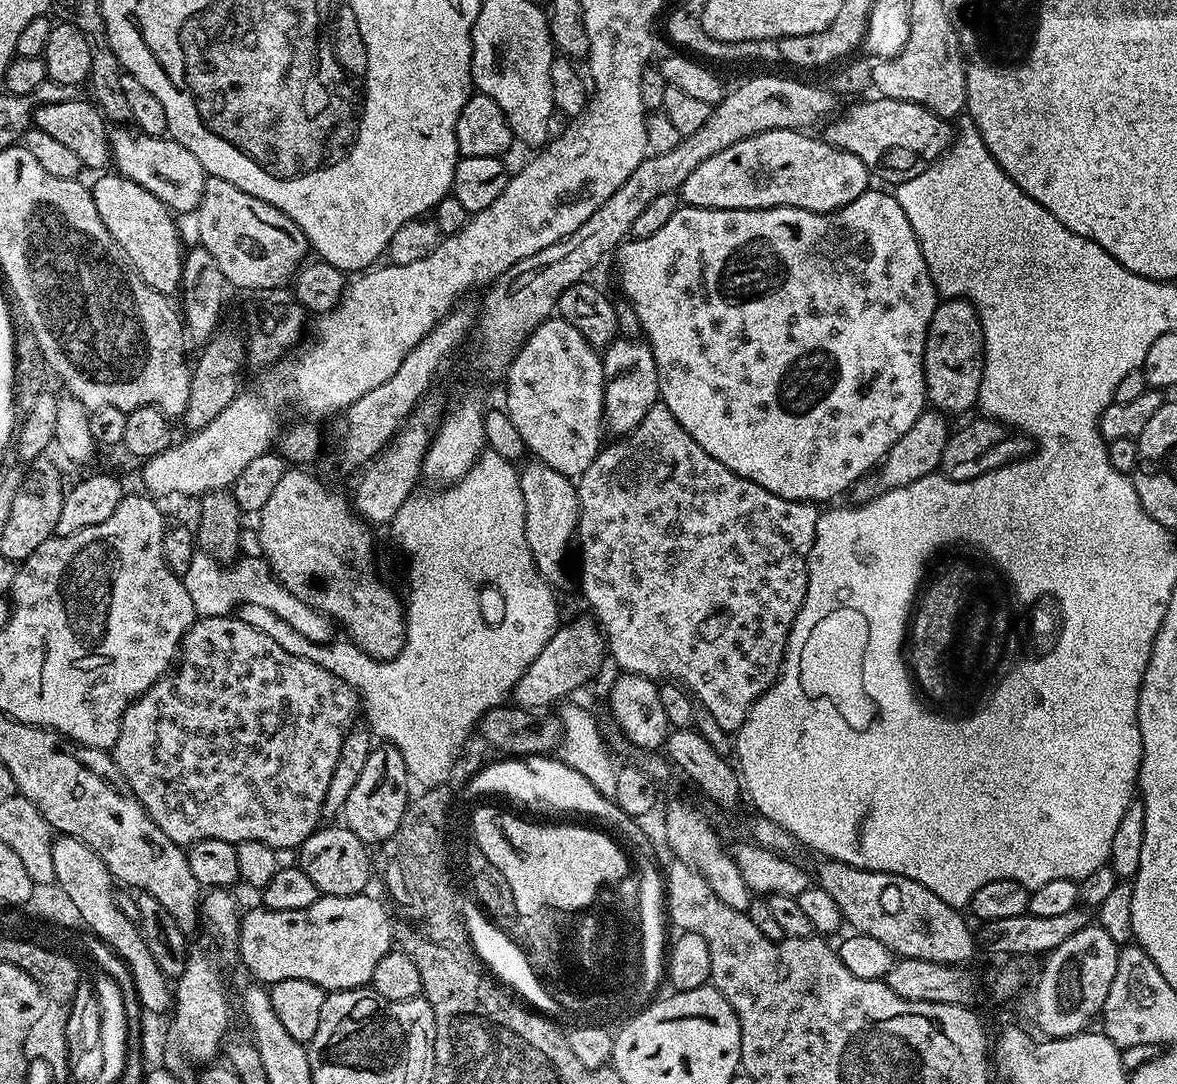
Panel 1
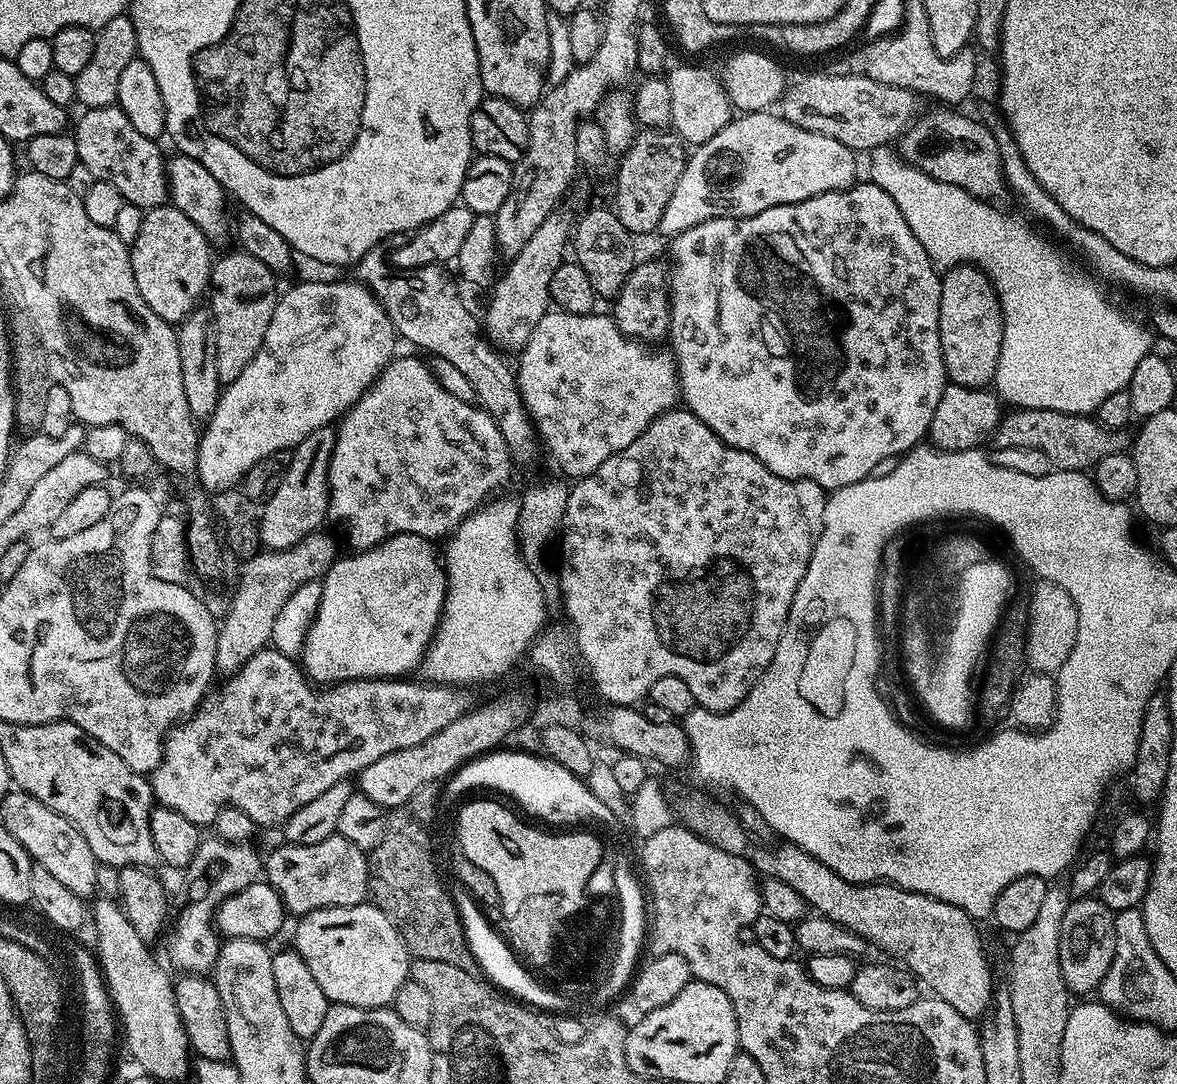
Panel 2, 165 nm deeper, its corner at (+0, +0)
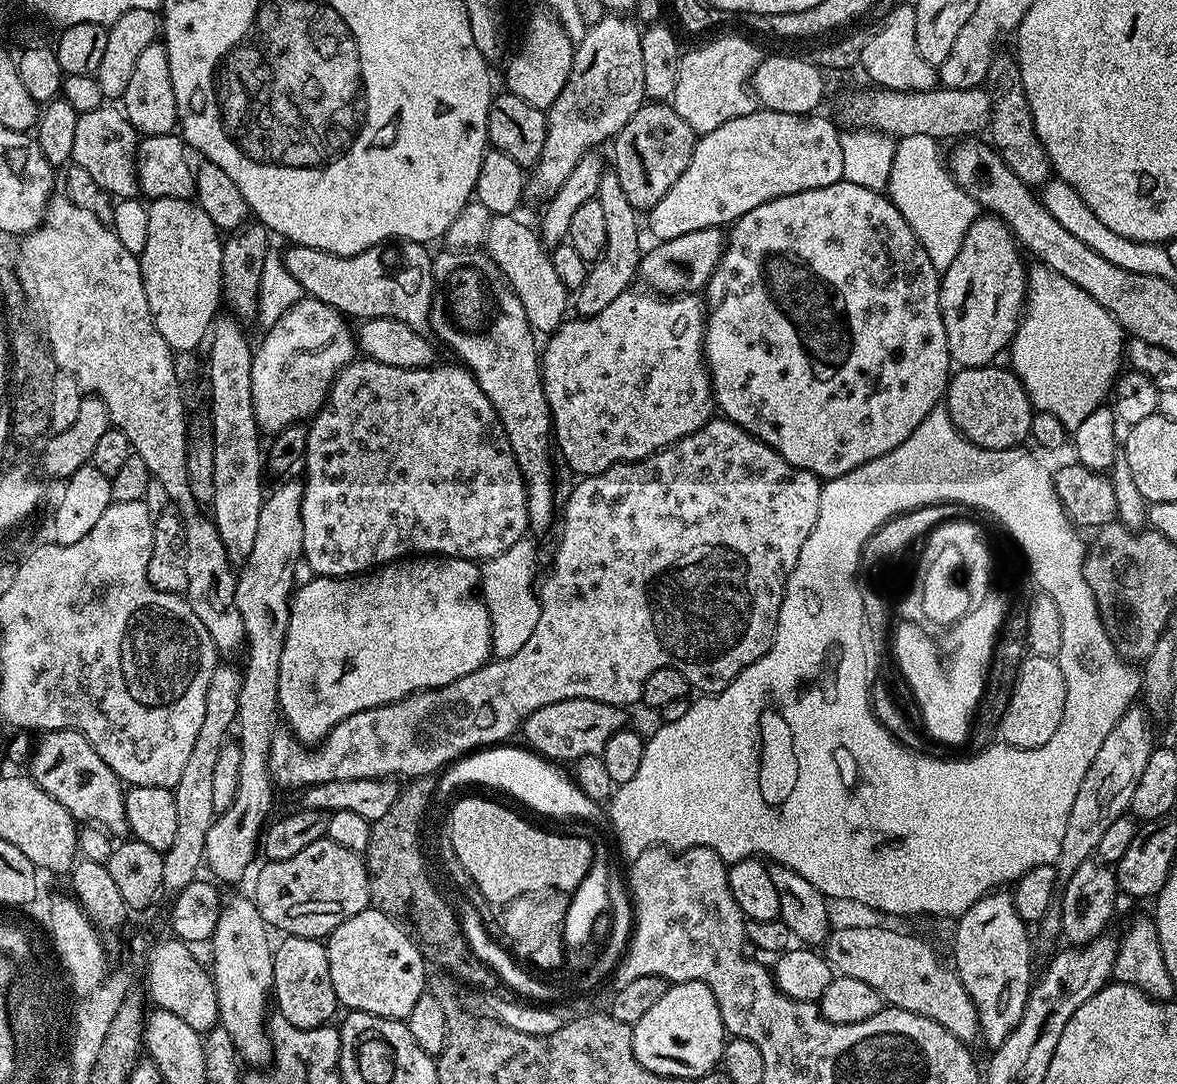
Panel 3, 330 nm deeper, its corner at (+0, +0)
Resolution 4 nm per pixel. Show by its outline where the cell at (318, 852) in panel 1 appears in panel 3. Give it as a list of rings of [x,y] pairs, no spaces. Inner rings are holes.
[[[325,838],[310,842],[310,846],[306,846],[306,850],[301,850],[299,854],[294,854],[294,858],[269,860],[261,865],[254,893],[256,908],[262,914],[264,923],[275,931],[277,928],[280,934],[327,938],[342,921],[369,907],[368,870],[363,855],[354,850],[346,850],[333,840]]]

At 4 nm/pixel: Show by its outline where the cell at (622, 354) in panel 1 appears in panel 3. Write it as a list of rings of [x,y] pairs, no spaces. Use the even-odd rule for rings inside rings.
[[[723,227],[690,230],[690,234],[678,234],[678,238],[653,245],[649,252],[647,249],[640,257],[639,279],[644,279],[649,284],[645,285],[653,293],[665,297],[696,294],[708,287],[708,280],[714,274],[726,247],[726,232]]]

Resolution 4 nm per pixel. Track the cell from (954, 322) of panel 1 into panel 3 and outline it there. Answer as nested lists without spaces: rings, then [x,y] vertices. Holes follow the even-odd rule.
[[[981,215],[966,230],[966,238],[960,240],[958,254],[943,269],[940,277],[940,309],[946,326],[948,355],[953,365],[960,368],[982,368],[993,363],[1000,351],[1011,345],[1012,337],[1024,311],[1024,298],[1028,287],[1026,263],[1020,257],[1021,249],[1012,231],[997,216]]]

